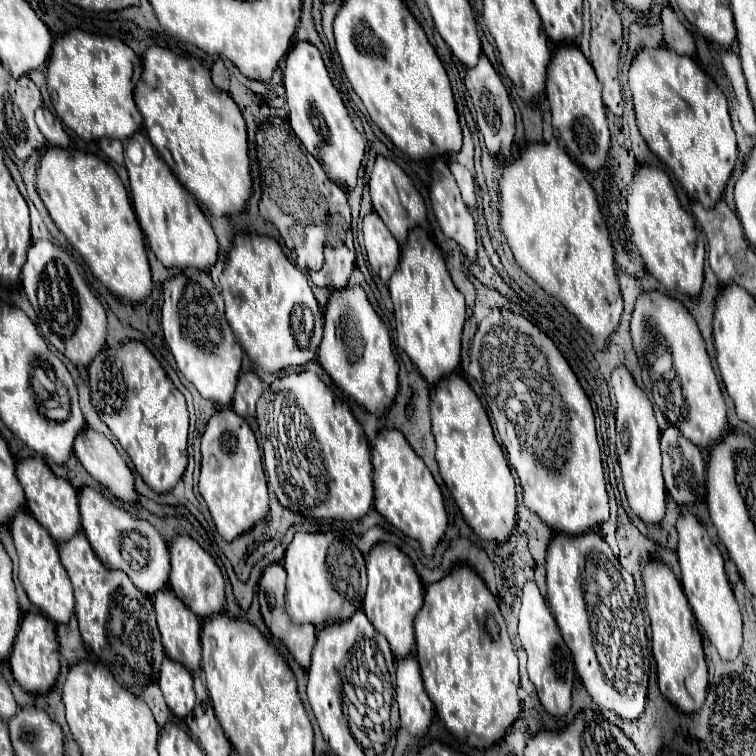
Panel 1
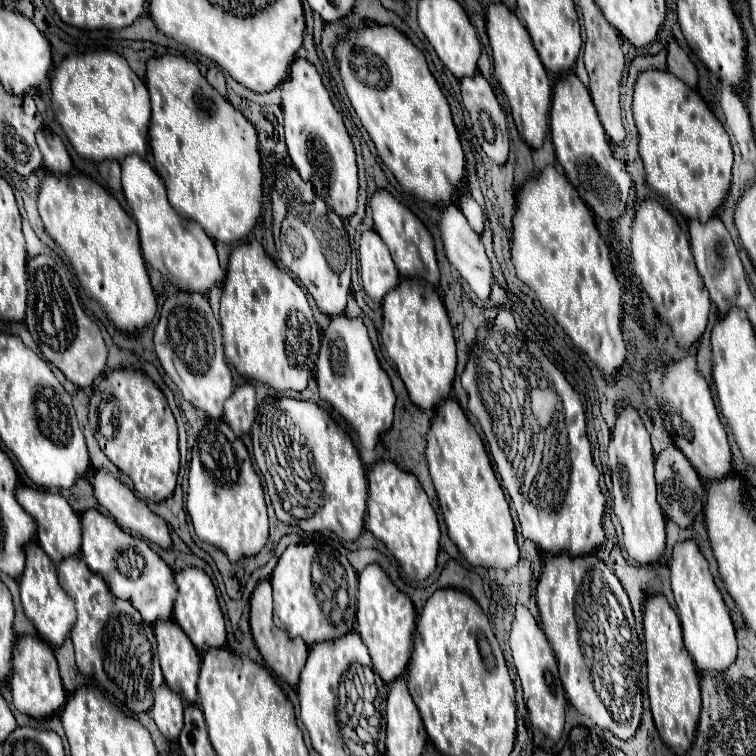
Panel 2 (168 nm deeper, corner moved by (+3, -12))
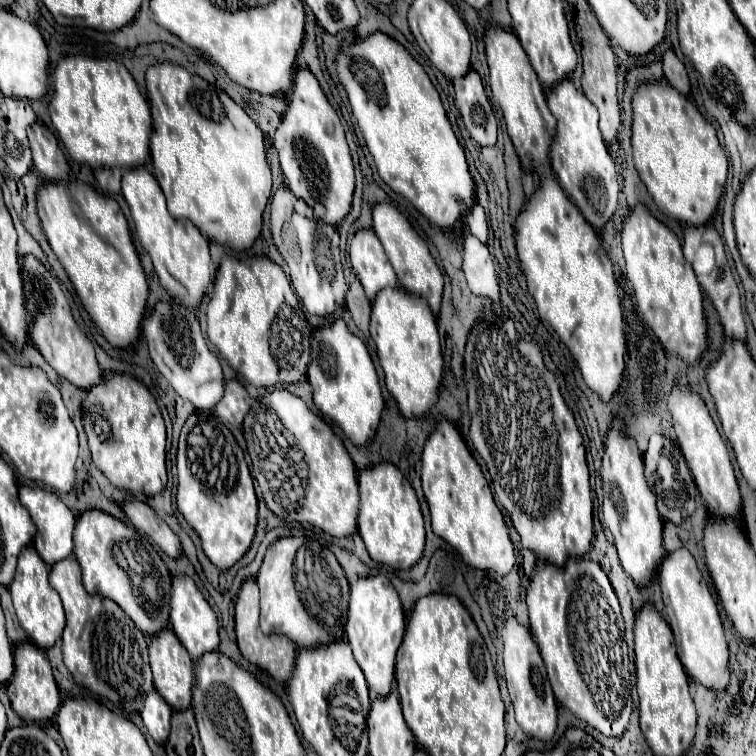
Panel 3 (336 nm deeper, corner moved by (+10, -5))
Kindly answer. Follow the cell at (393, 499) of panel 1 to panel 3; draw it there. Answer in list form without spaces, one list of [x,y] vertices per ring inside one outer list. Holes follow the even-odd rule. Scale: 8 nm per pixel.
[[[379,463],[359,473],[359,535],[369,551],[369,557],[393,569],[413,567],[425,551],[425,525],[421,507],[411,483],[409,487],[403,487],[403,481],[403,473],[391,463]]]

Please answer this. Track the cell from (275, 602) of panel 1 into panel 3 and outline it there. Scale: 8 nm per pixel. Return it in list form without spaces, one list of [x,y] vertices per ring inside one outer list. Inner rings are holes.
[[[247,579],[241,585],[241,591],[237,595],[235,633],[237,633],[237,647],[249,663],[261,667],[279,683],[289,681],[289,677],[293,673],[293,665],[295,665],[295,645],[287,637],[275,637],[275,635],[261,633],[261,629],[259,629],[259,589],[257,589],[257,583],[253,579]]]

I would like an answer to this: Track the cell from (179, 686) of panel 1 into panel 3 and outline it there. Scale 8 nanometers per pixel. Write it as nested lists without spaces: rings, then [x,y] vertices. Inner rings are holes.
[[[151,691],[145,699],[145,707],[141,709],[141,719],[147,733],[155,739],[155,743],[163,745],[169,737],[169,721],[171,721],[171,707],[163,701],[157,691]]]

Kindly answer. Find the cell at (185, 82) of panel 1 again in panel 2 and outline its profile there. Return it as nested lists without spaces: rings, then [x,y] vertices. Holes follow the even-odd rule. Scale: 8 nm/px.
[[[184,56],[150,58],[146,86],[152,100],[150,150],[154,154],[156,170],[168,188],[170,204],[180,216],[198,222],[212,240],[226,244],[242,240],[252,232],[262,214],[262,170],[256,128],[242,112],[222,98],[200,74],[198,66]]]

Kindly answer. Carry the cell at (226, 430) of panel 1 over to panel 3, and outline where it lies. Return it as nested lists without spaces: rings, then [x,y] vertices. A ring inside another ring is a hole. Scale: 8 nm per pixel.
[[[195,411],[181,429],[177,451],[177,507],[201,539],[201,547],[217,569],[237,563],[255,537],[257,495],[243,451],[231,431],[211,411]]]

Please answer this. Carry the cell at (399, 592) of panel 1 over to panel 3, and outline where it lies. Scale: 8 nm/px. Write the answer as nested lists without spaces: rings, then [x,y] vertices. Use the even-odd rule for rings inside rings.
[[[383,575],[361,577],[351,585],[345,633],[353,649],[353,657],[367,679],[369,697],[371,699],[385,697],[391,691],[395,679],[395,655],[405,633],[405,615],[401,609],[401,601],[387,577]]]

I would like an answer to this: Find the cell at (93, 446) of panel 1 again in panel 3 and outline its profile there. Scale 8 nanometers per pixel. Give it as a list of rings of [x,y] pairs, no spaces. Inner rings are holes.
[[[125,501],[121,507],[123,507],[125,515],[129,517],[129,521],[133,523],[133,527],[137,531],[147,533],[161,547],[161,551],[165,555],[175,557],[175,559],[181,557],[183,547],[181,547],[179,537],[171,531],[171,527],[149,505],[145,505],[141,501]]]

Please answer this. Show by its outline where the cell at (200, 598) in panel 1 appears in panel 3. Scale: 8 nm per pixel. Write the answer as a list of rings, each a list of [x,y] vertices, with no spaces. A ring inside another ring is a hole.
[[[181,575],[173,579],[173,589],[171,589],[171,629],[181,641],[181,645],[187,649],[193,661],[197,661],[203,653],[215,651],[219,647],[219,623],[215,611],[209,607],[193,579]]]

